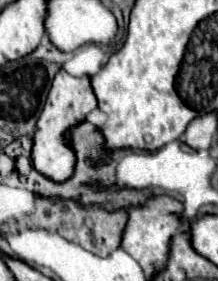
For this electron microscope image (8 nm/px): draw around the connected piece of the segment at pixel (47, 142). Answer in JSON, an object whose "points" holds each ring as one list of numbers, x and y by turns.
{"points":[[60,69,52,81,52,89,48,93,46,105,42,109,42,115,38,119,38,129,34,133,34,149,32,149,32,159,34,167,42,173,48,175,52,181,64,181,74,173,74,151,66,143,66,129,72,125,78,125,80,121,86,119,86,115,96,109,96,95,90,85,90,77,72,77,68,71]]}

